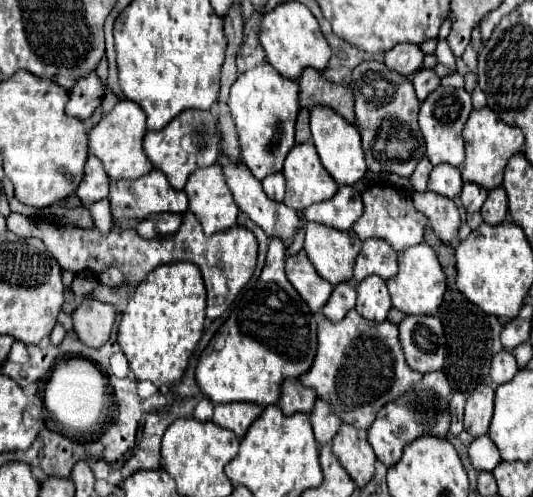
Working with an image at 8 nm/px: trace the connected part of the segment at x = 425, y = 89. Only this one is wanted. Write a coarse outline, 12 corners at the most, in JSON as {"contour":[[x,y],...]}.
{"contour":[[420,69],[412,77],[416,97],[426,97],[440,87],[434,69]]}

